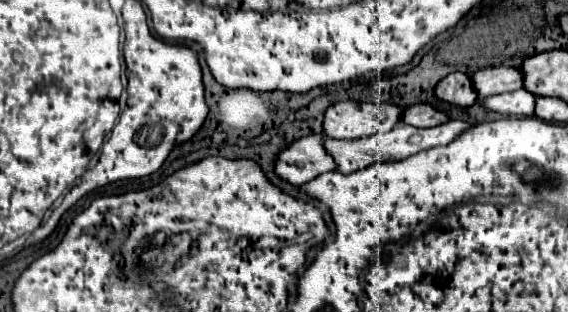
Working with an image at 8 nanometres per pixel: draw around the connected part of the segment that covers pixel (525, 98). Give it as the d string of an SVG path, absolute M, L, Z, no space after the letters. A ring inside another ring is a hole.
M525 89L503 93L503 95L491 95L485 97L483 107L501 115L519 115L519 117L531 117L535 109L535 95L527 93Z

